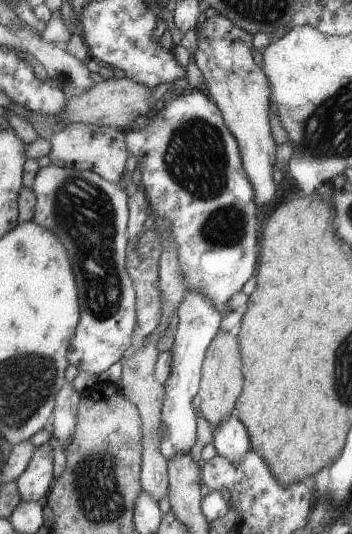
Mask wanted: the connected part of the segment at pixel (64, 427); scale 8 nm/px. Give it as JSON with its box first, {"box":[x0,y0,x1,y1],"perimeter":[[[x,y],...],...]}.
{"box":[52,382,81,448],"perimeter":[[[66,382],[58,392],[56,405],[52,416],[52,433],[58,443],[64,448],[72,439],[75,417],[81,394],[70,382]]]}

